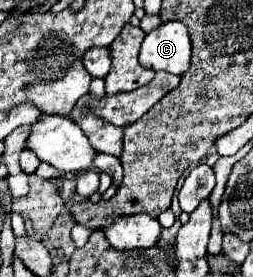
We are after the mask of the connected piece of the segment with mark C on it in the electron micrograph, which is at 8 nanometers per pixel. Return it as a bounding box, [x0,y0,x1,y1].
[139,21,191,75]

